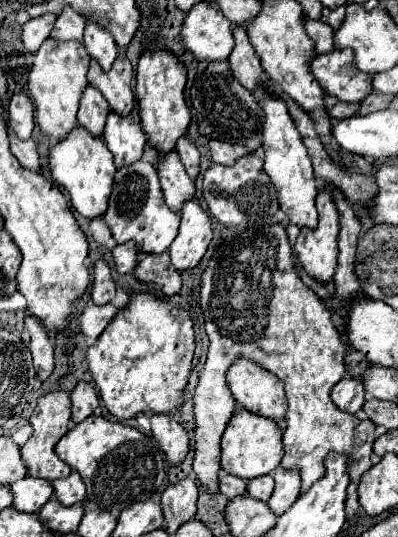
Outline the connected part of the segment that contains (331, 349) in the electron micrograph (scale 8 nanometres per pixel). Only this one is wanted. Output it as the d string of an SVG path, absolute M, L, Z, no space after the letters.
M261 224L263 228L245 228L237 230L235 234L229 234L223 238L221 244L217 244L213 256L209 258L209 264L205 272L201 274L201 310L205 314L205 332L209 332L209 352L205 368L199 374L199 384L195 390L195 460L193 460L193 472L197 478L197 484L205 488L207 494L219 492L219 460L221 460L221 436L223 430L237 410L237 402L227 386L227 370L237 358L247 358L259 364L261 368L275 374L287 392L289 410L287 410L287 426L283 432L283 448L285 456L281 466L283 468L299 468L301 480L303 480L303 492L305 488L311 488L313 482L323 478L325 474L325 456L329 452L347 454L349 458L349 476L351 484L347 488L347 518L351 520L355 516L355 510L359 508L357 502L357 486L361 476L371 468L371 452L375 442L375 424L371 420L359 420L353 414L345 414L339 408L335 408L331 396L331 388L345 376L345 344L341 342L341 336L337 328L333 326L331 312L321 304L319 296L299 278L293 262L293 248L289 244L287 232L281 224Z

